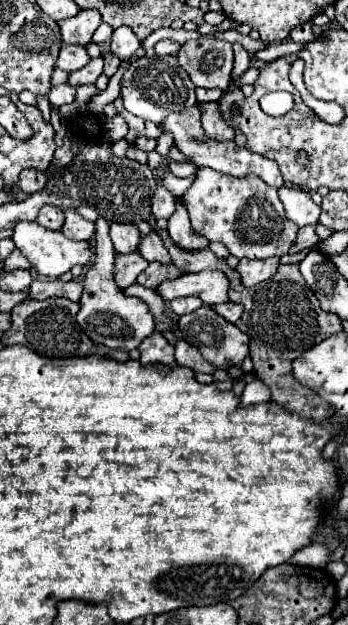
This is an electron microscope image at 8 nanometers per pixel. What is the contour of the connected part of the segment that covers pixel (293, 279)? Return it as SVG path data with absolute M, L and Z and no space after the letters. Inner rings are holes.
M156 223L152 229L162 237L162 243L166 243L166 249L172 257L172 263L186 273L190 271L200 271L200 269L220 269L228 275L230 279L230 301L242 303L244 305L244 315L238 321L238 329L248 333L250 343L252 343L252 361L254 361L254 373L260 377L272 391L272 401L280 403L286 407L290 413L296 413L300 417L308 417L314 421L322 421L328 415L328 403L320 403L320 397L300 385L294 375L292 375L292 361L300 357L300 349L310 349L310 345L316 343L316 327L320 327L318 315L330 315L330 313L316 313L322 311L318 299L314 297L312 289L306 285L298 265L280 265L278 273L270 277L270 281L264 281L262 285L254 285L246 289L238 277L238 271L228 267L224 259L218 259L210 249L202 249L198 253L190 253L186 249L178 249L170 241L170 235L166 229L160 229ZM318 321L318 325L316 325Z

